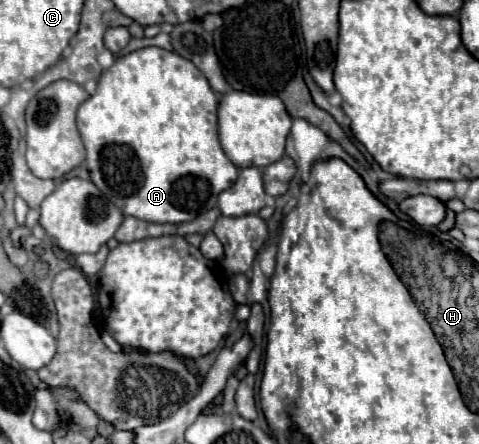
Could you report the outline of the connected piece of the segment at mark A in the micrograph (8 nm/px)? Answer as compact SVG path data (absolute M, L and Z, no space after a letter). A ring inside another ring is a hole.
M145 47L133 53L127 53L123 57L119 57L111 69L107 69L99 83L97 83L97 91L95 95L91 95L77 111L77 129L79 135L83 139L85 151L87 151L87 159L85 159L85 167L91 173L91 181L95 183L95 187L109 199L113 201L117 207L121 207L121 211L125 215L143 219L143 221L151 221L151 223L185 223L185 221L193 221L199 213L209 211L217 205L217 197L221 191L229 189L235 179L237 179L237 167L227 159L227 155L221 149L219 137L217 137L217 95L213 93L213 89L209 87L207 79L203 77L203 73L185 57L179 57L173 51L165 51L161 47Z

